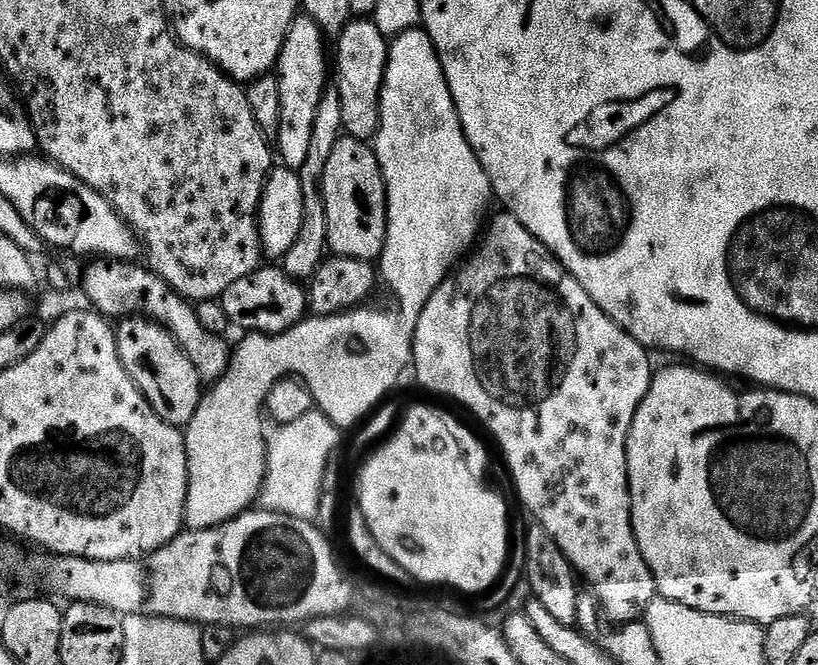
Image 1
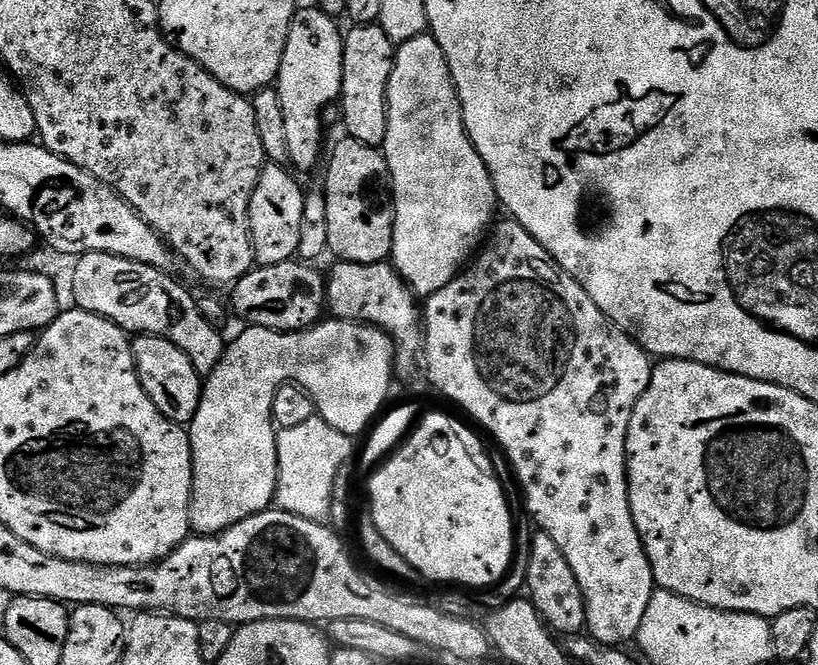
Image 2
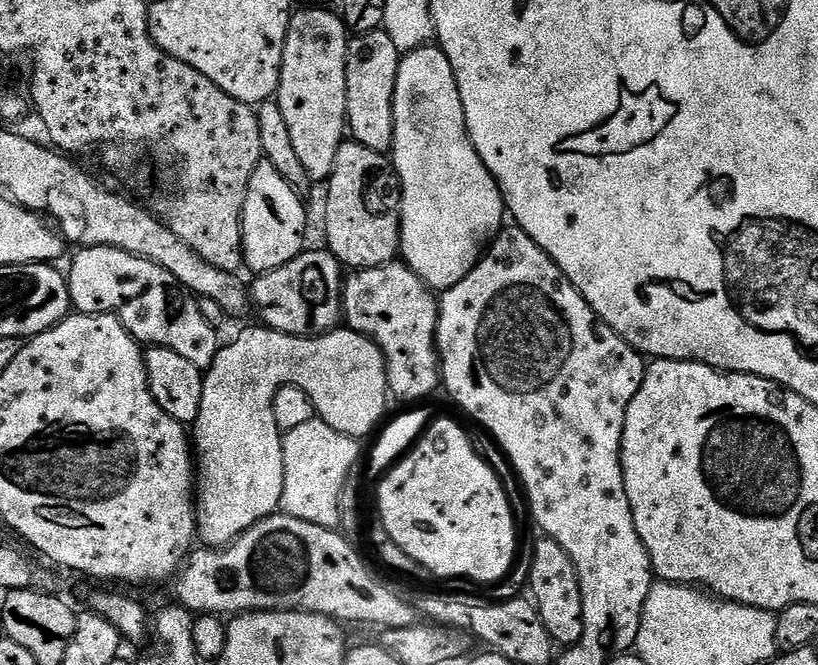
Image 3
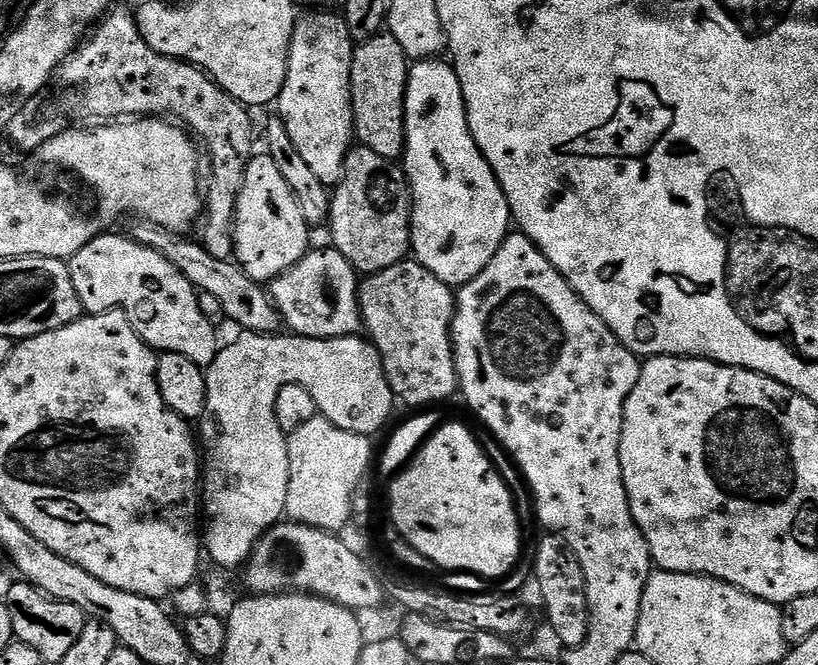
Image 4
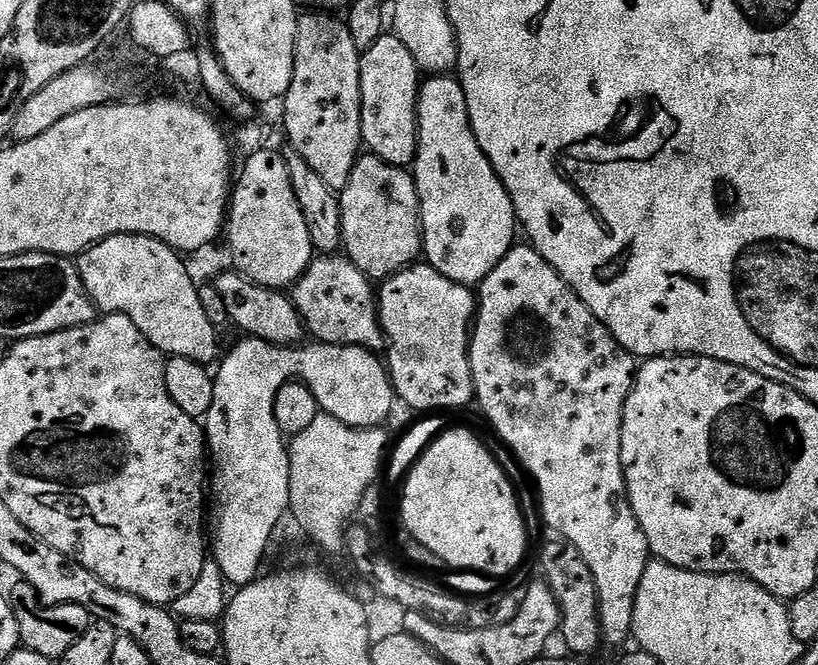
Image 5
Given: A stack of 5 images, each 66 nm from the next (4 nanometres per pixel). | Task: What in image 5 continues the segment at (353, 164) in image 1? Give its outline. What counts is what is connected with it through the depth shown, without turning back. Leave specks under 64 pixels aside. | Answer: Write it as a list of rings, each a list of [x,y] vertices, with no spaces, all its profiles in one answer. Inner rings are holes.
[[[371,154],[361,155],[356,161],[354,170],[350,174],[350,182],[346,182],[344,191],[339,193],[340,197],[340,213],[342,214],[342,245],[343,255],[347,256],[350,262],[354,262],[354,266],[358,266],[358,270],[362,270],[362,274],[373,282],[383,282],[388,277],[393,276],[395,272],[401,272],[403,268],[407,268],[419,261],[422,256],[422,237],[420,234],[420,199],[416,193],[416,182],[411,171],[403,168],[396,168],[393,164],[382,162],[378,157]]]

